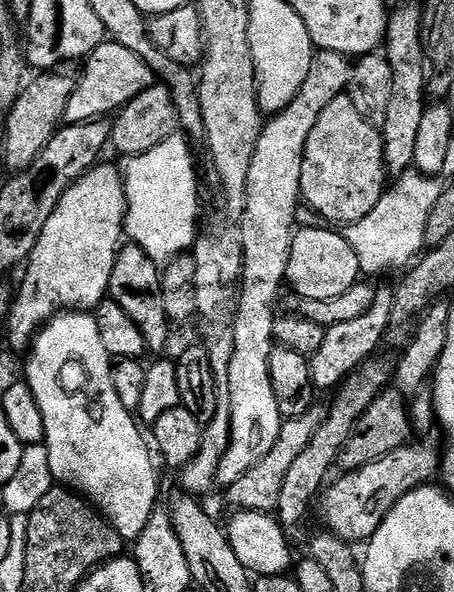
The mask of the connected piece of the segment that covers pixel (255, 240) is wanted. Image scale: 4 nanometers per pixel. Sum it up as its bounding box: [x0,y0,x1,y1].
[216,52,353,488]

